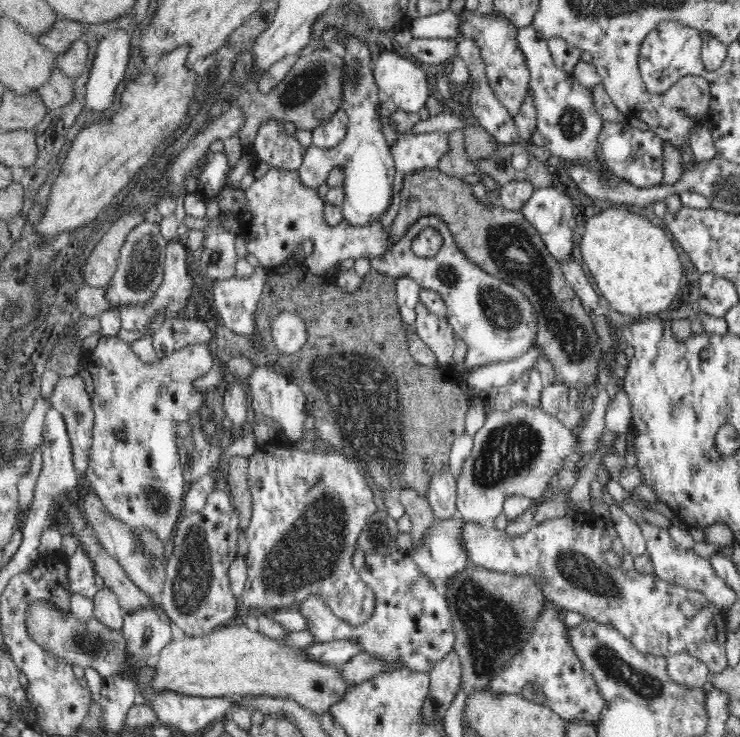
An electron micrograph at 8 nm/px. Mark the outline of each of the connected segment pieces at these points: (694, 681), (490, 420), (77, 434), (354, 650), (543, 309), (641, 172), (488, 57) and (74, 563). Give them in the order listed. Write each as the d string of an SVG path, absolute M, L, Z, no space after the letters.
M676 652L667 658L666 672L672 682L688 688L701 688L711 674L701 660L685 652Z
M514 404L510 410L490 410L482 428L473 436L473 449L464 461L457 480L457 516L466 523L487 525L494 522L503 512L503 504L510 496L527 496L535 501L542 498L560 472L562 464L566 464L568 456L574 454L575 434L566 428L558 417L548 414L539 408L530 408L522 404Z
M78 374L62 377L50 397L51 406L60 411L70 436L73 461L80 482L88 466L93 443L94 411L86 393L84 381Z
M336 640L320 644L312 643L307 647L301 648L301 650L311 660L321 662L322 664L331 664L332 666L341 666L348 659L363 652L359 640Z
M419 169L406 173L403 176L403 189L400 206L396 218L390 226L390 243L396 243L400 237L408 232L408 227L414 224L420 216L436 215L449 227L456 245L464 253L470 263L480 267L484 272L500 279L518 289L534 308L536 321L538 321L535 346L541 348L541 354L554 368L556 378L568 383L570 386L590 386L599 374L598 360L602 358L601 346L598 335L594 330L592 318L581 304L574 289L566 281L557 262L546 249L540 234L526 220L522 211L506 210L496 203L489 206L483 205L472 194L472 185L466 184L460 178L446 176L435 169Z
M608 121L602 125L598 138L597 160L604 164L609 172L640 188L662 184L663 160L660 160L660 144L629 144L626 142L626 130L610 130Z
M463 8L459 13L460 29L462 34L472 38L480 47L482 59L484 59L484 82L489 84L496 94L502 106L508 110L510 116L516 116L520 112L520 104L524 102L529 92L530 75L523 52L517 48L518 28L508 22L503 16L498 16L492 10L488 16L478 16L475 12Z
M81 546L66 560L67 579L72 592L93 598L98 590L96 572L92 561L87 557Z

